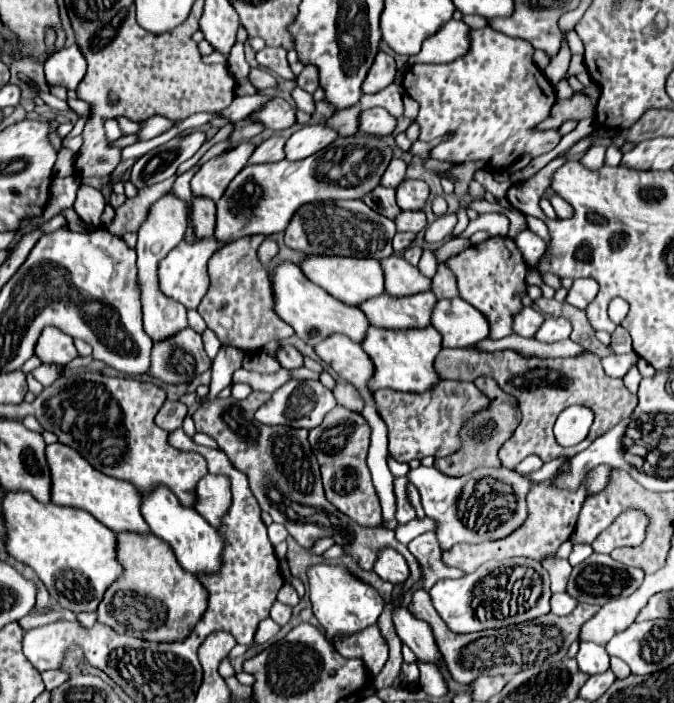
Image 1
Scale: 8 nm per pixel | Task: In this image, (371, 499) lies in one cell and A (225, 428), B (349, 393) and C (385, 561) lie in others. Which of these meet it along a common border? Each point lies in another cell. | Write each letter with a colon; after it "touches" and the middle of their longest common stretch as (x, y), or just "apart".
A: touches (327, 496)
B: touches (349, 409)
C: apart

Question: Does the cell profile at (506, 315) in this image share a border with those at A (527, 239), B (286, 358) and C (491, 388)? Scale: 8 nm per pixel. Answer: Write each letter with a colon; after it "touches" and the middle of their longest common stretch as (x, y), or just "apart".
A: touches (522, 254)
B: apart
C: apart

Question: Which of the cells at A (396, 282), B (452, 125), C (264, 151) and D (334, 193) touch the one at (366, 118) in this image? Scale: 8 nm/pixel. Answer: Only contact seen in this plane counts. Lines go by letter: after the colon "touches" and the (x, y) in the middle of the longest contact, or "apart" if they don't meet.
A: apart
B: apart
C: apart
D: touches (370, 135)

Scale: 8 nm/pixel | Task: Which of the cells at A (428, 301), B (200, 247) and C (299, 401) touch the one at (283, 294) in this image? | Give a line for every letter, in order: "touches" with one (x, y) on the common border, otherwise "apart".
A: touches (364, 314)
B: apart
C: apart

